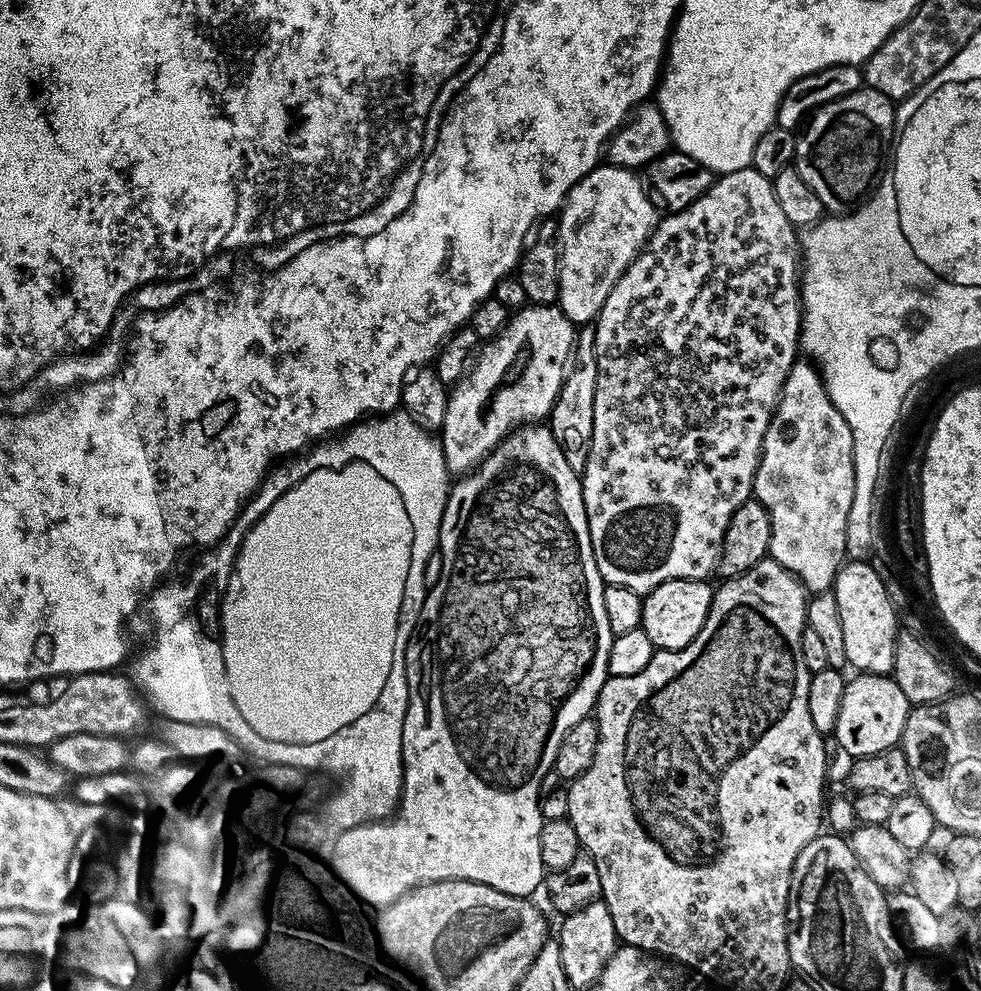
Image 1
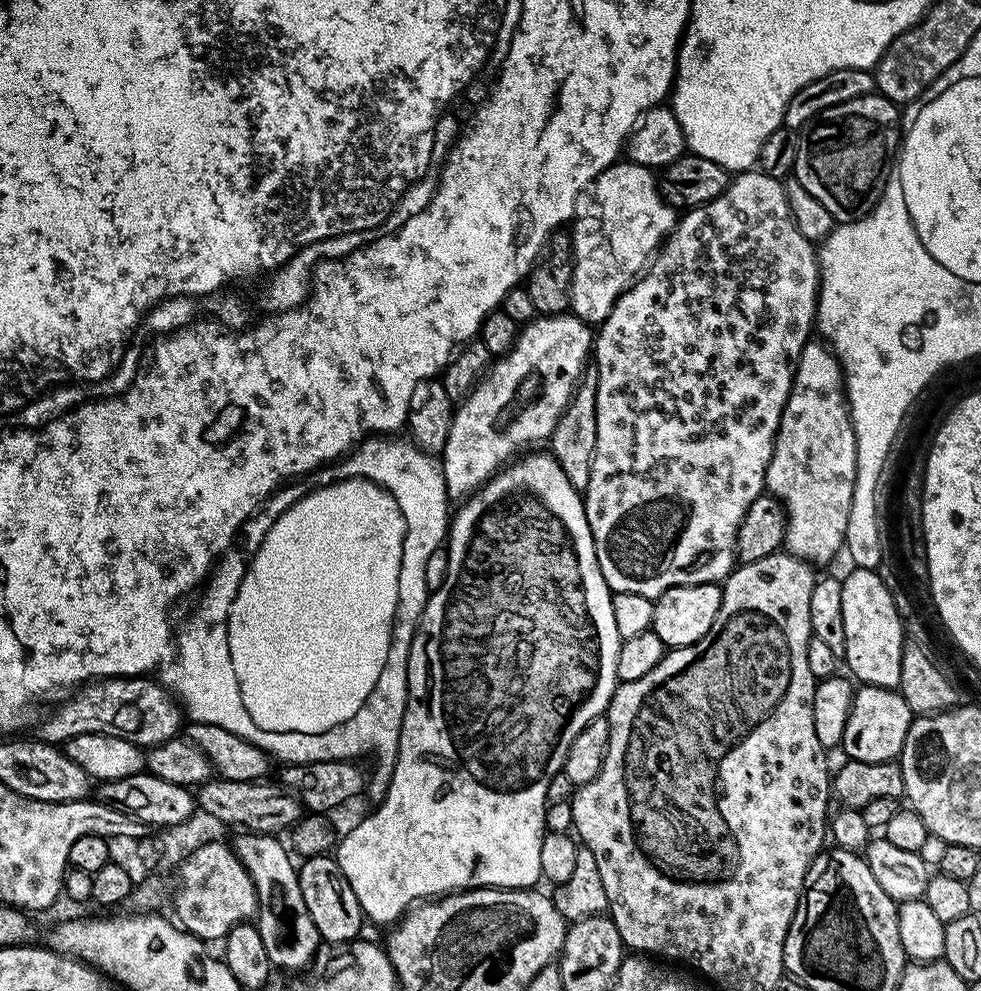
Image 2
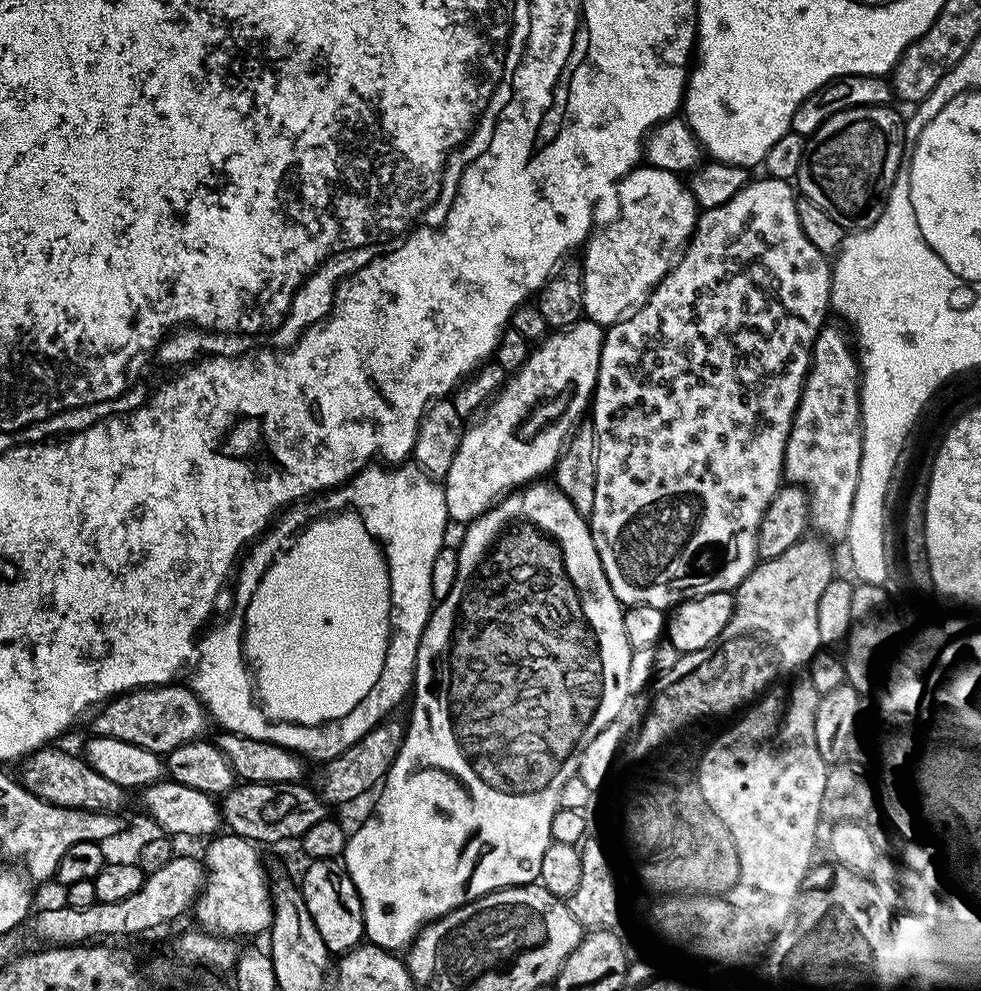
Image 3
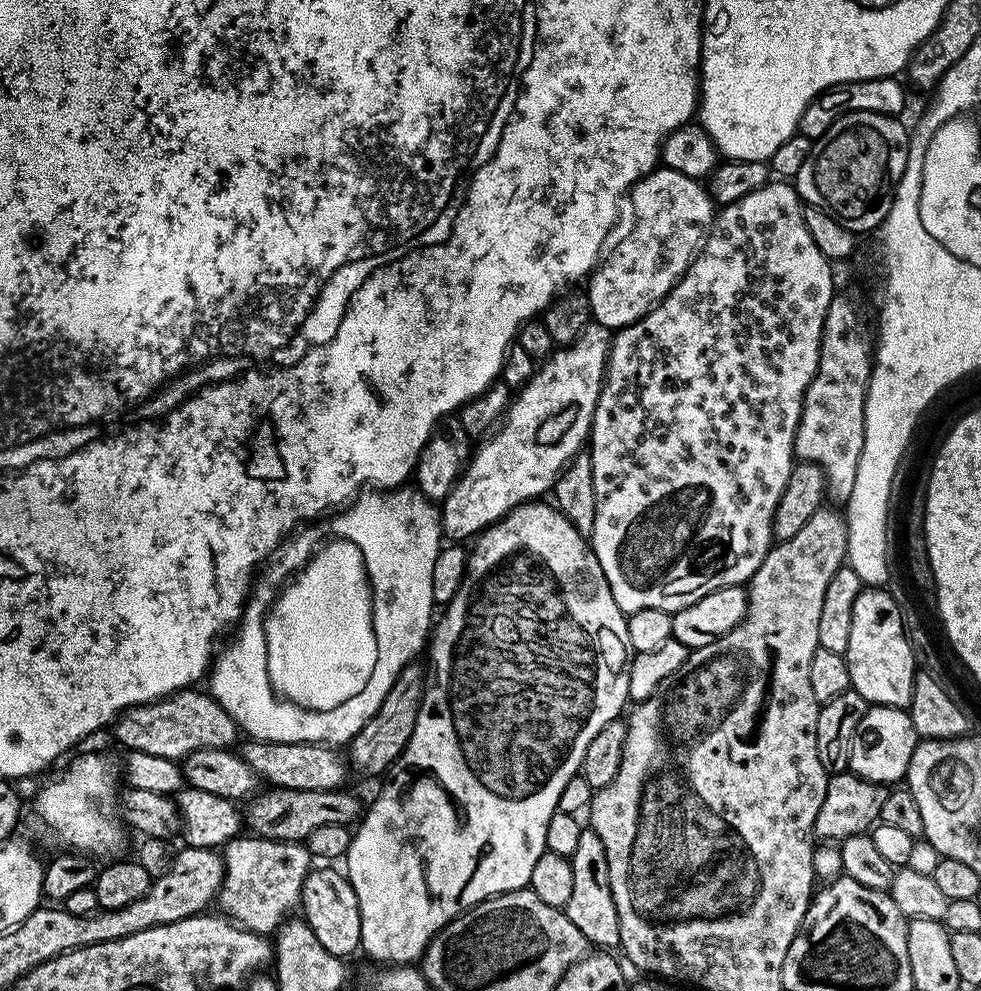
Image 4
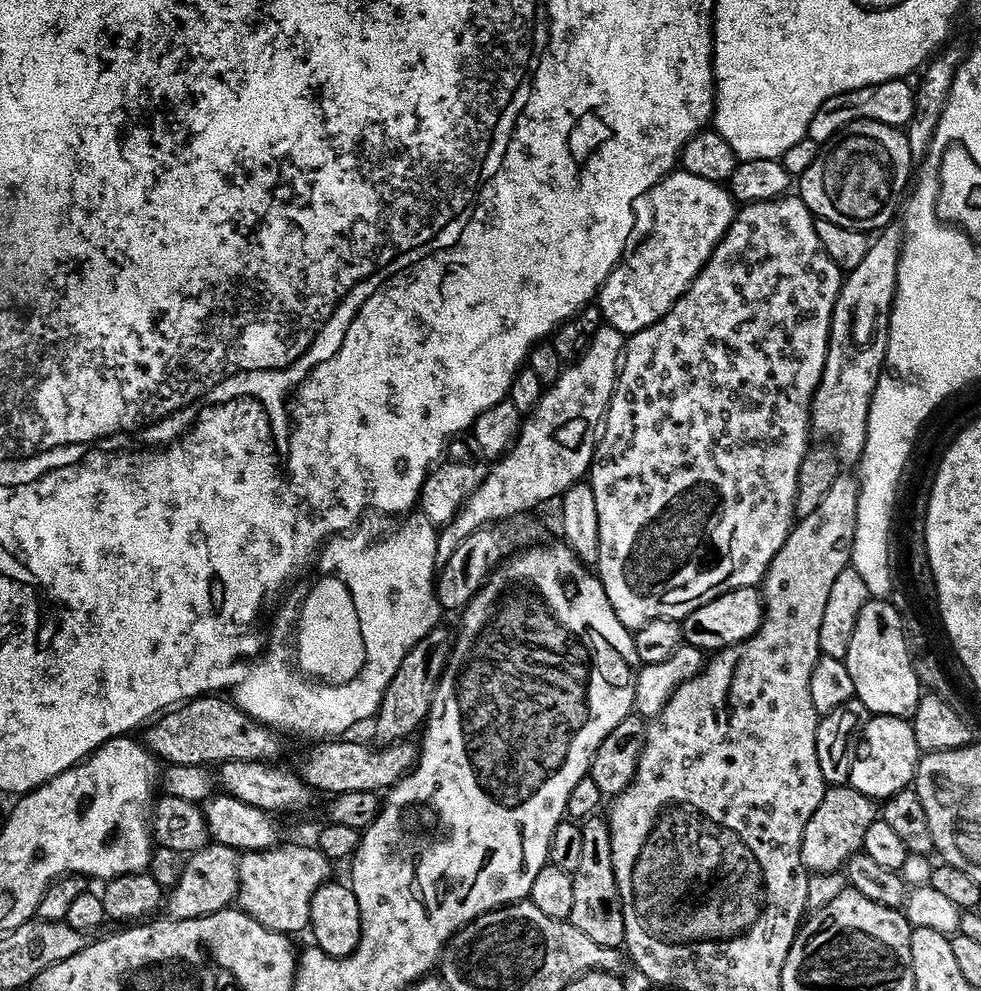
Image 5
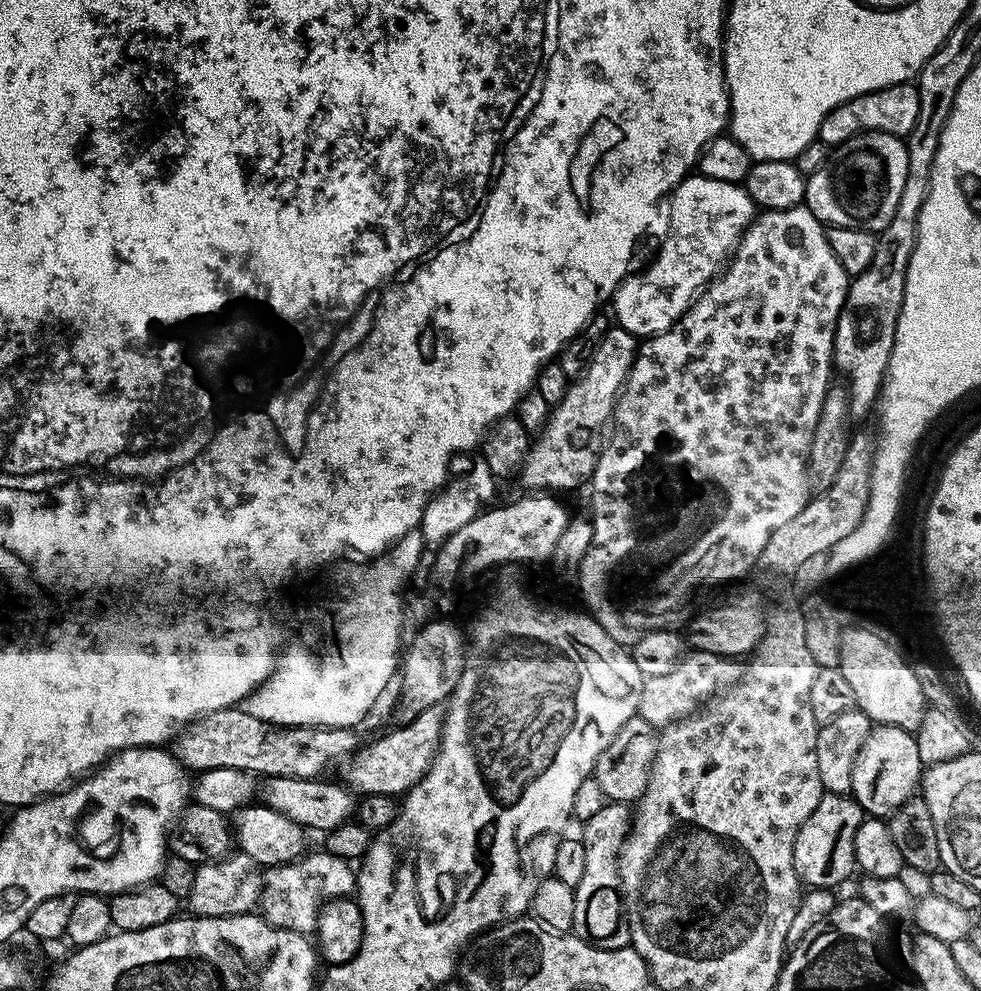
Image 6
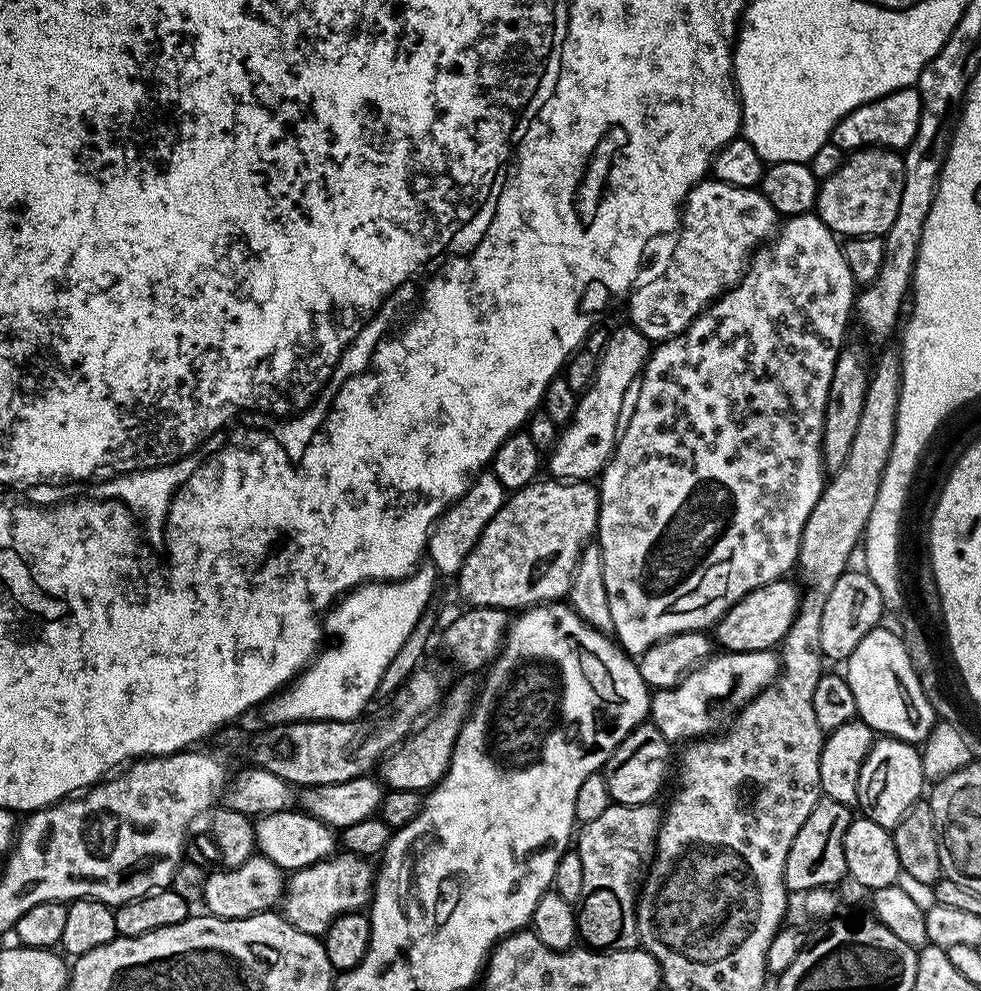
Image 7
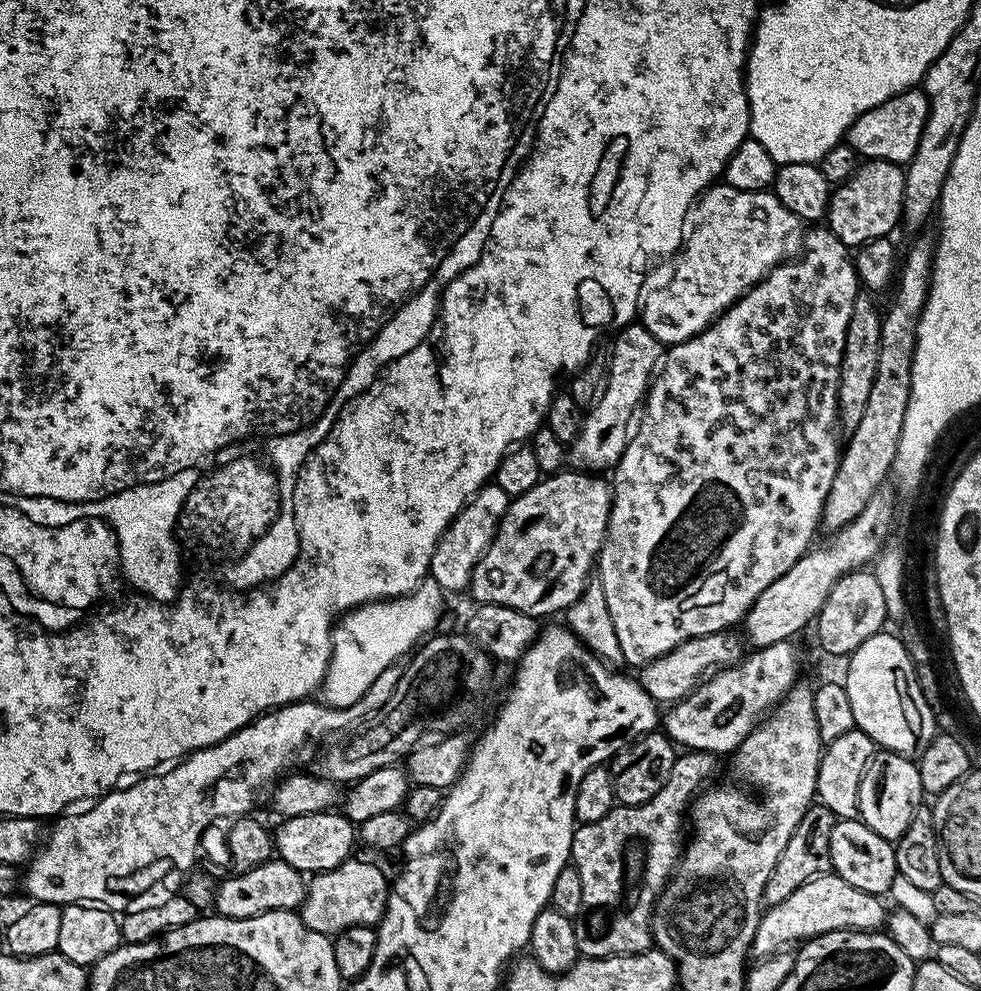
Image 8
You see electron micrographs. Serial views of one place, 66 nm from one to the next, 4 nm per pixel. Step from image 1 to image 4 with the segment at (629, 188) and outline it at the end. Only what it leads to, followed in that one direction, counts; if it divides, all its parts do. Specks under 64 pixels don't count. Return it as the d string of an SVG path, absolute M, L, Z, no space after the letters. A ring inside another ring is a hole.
M657 166L648 176L632 185L631 196L632 204L636 207L636 225L632 233L625 240L611 245L612 253L610 248L586 280L586 295L592 319L610 330L619 330L638 322L664 299L665 294L684 277L714 224L714 205L707 187L694 178L686 178L686 174L678 170Z

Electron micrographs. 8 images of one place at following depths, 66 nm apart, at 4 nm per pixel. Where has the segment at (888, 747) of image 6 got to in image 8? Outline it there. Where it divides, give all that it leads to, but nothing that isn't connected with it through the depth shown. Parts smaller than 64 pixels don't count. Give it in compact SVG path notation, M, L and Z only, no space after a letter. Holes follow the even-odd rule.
M877 751L872 761L862 774L862 782L858 790L859 819L864 821L874 834L890 841L898 841L906 834L906 826L910 826L910 818L922 806L920 799L926 793L920 777L920 765L913 757L899 756L897 752Z

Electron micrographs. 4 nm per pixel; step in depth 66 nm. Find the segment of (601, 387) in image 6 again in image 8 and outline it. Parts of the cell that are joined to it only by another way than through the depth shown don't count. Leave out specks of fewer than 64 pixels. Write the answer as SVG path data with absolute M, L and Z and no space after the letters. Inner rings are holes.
M639 322L619 329L615 336L616 341L610 347L604 392L587 409L580 430L566 452L567 463L577 472L600 474L605 471L603 468L615 469L630 439L632 411L641 407L648 386L652 383L654 373L659 369L666 351L665 345L660 344L658 338L654 338L654 334L650 334L650 330L646 330L646 326Z

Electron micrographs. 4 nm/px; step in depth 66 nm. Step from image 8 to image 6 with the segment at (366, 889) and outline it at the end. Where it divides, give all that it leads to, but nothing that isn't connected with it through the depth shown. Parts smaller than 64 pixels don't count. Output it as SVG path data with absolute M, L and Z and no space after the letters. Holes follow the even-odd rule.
M323 850L309 851L289 864L269 867L263 873L264 889L260 891L259 915L276 928L312 934L325 904L351 897L356 890L357 869L349 861Z

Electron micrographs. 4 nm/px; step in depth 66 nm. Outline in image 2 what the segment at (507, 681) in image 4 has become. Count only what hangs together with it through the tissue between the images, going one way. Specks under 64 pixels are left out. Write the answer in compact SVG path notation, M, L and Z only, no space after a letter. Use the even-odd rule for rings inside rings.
M547 451L536 452L533 456L529 454L521 455L519 458L513 459L504 465L496 475L490 477L477 492L473 492L459 505L460 508L455 509L454 515L451 517L448 525L448 534L446 537L446 549L448 553L448 565L445 568L444 581L430 592L428 600L424 603L424 609L420 615L420 621L416 623L416 632L412 635L412 645L408 651L408 704L404 708L404 721L400 727L400 741L398 742L398 750L396 751L396 765L392 771L392 777L388 783L388 788L384 791L380 804L365 820L360 820L348 833L339 837L338 843L334 849L334 858L338 862L338 866L342 870L342 874L346 874L346 878L350 882L350 886L354 890L354 898L358 898L360 908L364 911L365 917L369 921L372 920L376 924L388 924L392 926L399 921L405 912L409 911L413 906L427 902L433 898L441 896L450 896L454 892L466 892L469 888L506 888L515 890L517 888L531 889L536 879L541 879L541 871L539 864L539 855L542 849L542 842L546 829L544 827L544 810L548 804L547 791L550 782L555 776L561 775L564 771L564 763L566 762L566 754L570 750L570 742L574 742L574 738L578 738L578 734L582 734L582 730L586 730L586 726L590 726L590 722L594 722L594 718L605 715L608 711L608 704L612 701L612 696L616 693L616 685L618 683L616 675L618 674L618 650L621 646L620 635L618 634L618 626L614 622L614 606L612 605L612 597L614 595L611 588L608 587L606 578L602 574L602 570L598 566L598 554L594 550L594 538L590 530L590 522L586 518L586 510L581 493L574 486L570 486L570 478L566 478L566 474L562 474L562 466L558 466L558 462Z

